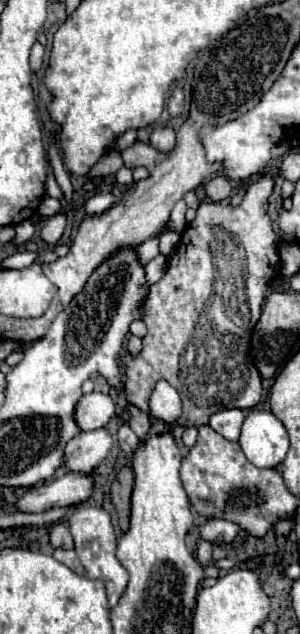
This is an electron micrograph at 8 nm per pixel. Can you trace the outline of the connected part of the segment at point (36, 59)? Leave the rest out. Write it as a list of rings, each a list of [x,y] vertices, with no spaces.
[[[36,43],[32,47],[32,55],[30,55],[30,67],[34,73],[38,73],[42,69],[42,63],[44,63],[44,47],[40,43]]]

